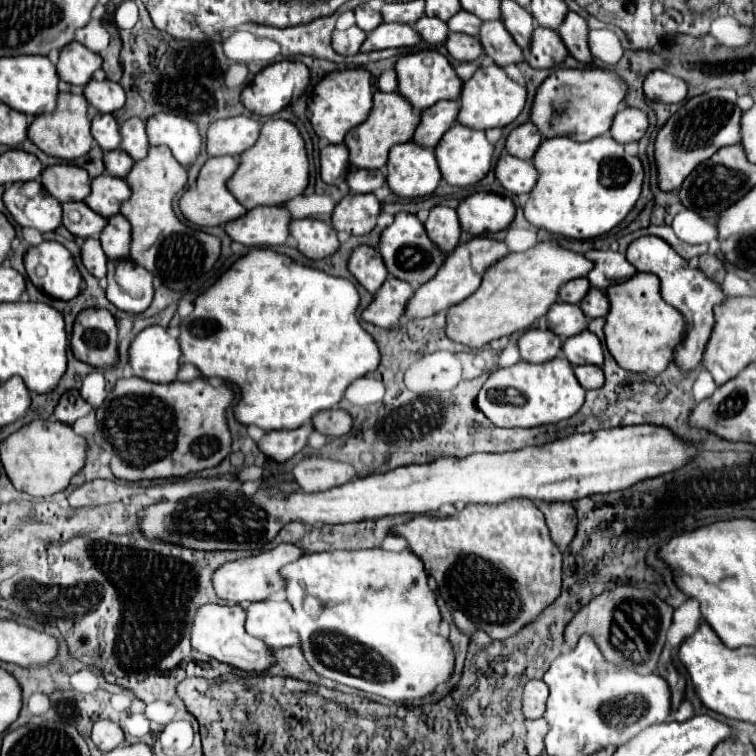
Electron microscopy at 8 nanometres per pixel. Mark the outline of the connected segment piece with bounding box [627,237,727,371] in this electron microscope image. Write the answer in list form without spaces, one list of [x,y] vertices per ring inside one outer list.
[[[639,237],[639,239],[635,239],[627,247],[627,259],[639,271],[655,273],[659,277],[659,281],[661,281],[663,299],[669,305],[673,305],[677,311],[681,311],[681,315],[685,317],[685,321],[687,321],[687,339],[685,339],[685,343],[681,347],[677,347],[675,363],[683,371],[695,369],[701,363],[701,357],[703,357],[703,351],[707,347],[709,335],[711,335],[711,331],[715,327],[713,309],[727,301],[723,285],[709,279],[703,271],[699,271],[699,267],[691,267],[687,259],[679,257],[679,253],[659,237]]]

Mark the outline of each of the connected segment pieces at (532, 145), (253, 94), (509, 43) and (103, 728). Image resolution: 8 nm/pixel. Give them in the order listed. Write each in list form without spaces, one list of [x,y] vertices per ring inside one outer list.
[[[527,121],[509,133],[505,147],[507,147],[507,153],[511,153],[519,159],[533,159],[541,141],[543,141],[543,137],[541,137],[539,129],[535,127],[535,123]]]
[[[277,61],[267,65],[263,71],[259,71],[253,79],[251,85],[247,85],[241,93],[241,101],[243,105],[255,113],[255,115],[275,115],[281,109],[293,105],[309,87],[311,81],[311,73],[307,69],[305,63],[301,61]]]
[[[499,19],[481,23],[479,41],[483,45],[483,51],[489,57],[493,57],[493,61],[499,67],[523,61],[523,49],[513,41],[513,37],[509,35],[509,31],[503,27]]]
[[[97,721],[91,731],[91,741],[101,753],[107,753],[123,743],[123,731],[113,721]]]

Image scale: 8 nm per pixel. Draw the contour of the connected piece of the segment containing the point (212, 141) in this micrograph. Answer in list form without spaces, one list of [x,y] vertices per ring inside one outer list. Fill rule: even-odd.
[[[231,117],[215,121],[207,131],[207,153],[211,157],[233,155],[240,162],[243,151],[251,149],[259,139],[261,121],[255,117]]]

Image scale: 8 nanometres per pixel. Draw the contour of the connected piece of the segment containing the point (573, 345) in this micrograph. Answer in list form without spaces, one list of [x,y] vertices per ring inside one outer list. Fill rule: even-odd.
[[[583,331],[579,335],[573,335],[571,339],[563,341],[563,355],[569,359],[573,367],[577,365],[603,365],[603,347],[597,335],[591,331]]]

